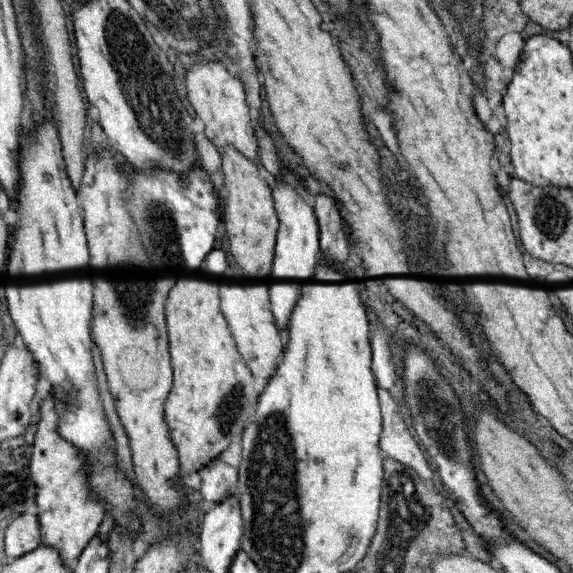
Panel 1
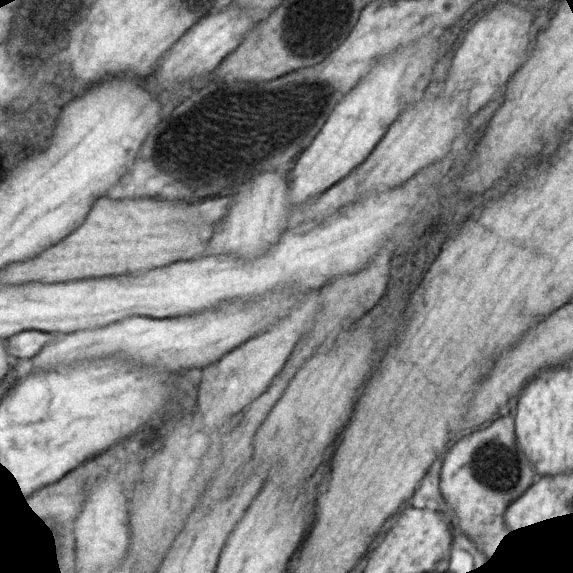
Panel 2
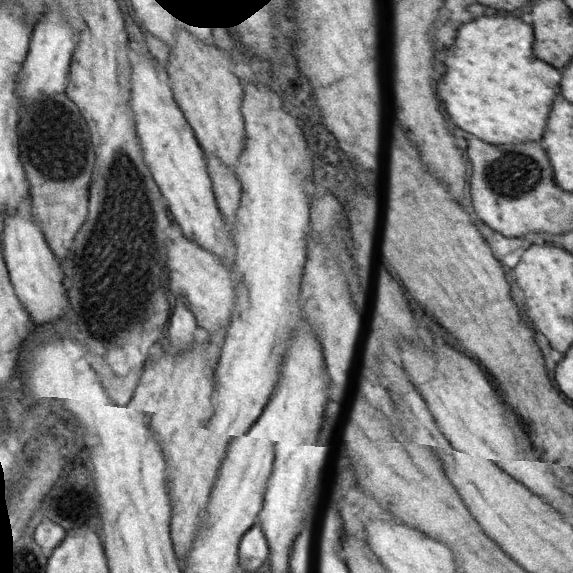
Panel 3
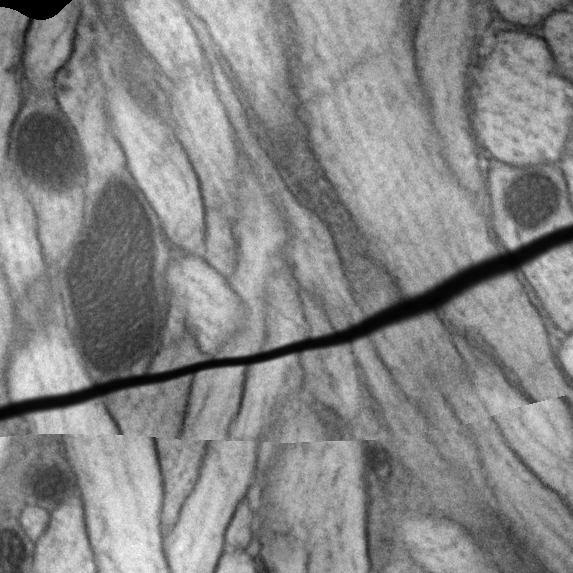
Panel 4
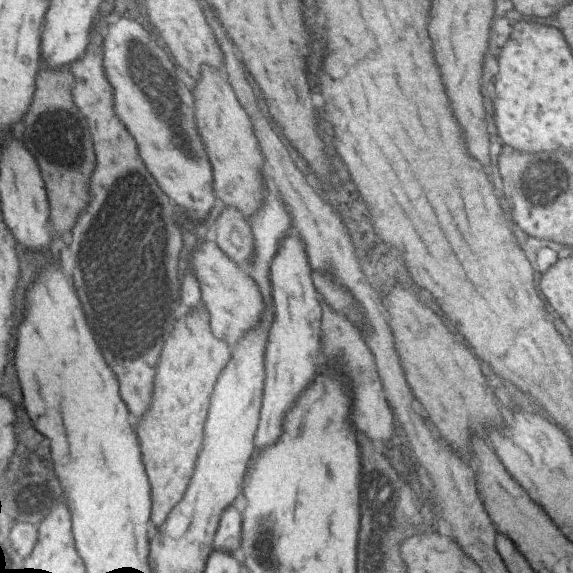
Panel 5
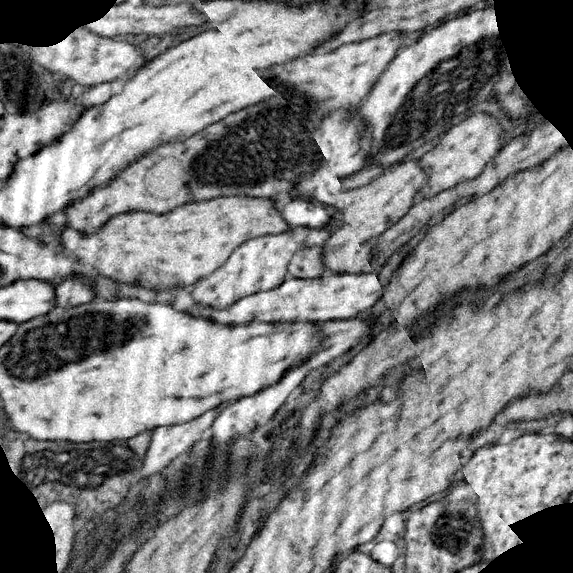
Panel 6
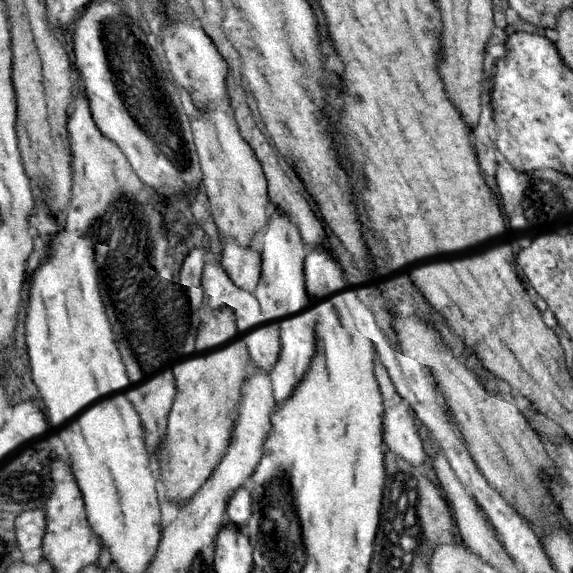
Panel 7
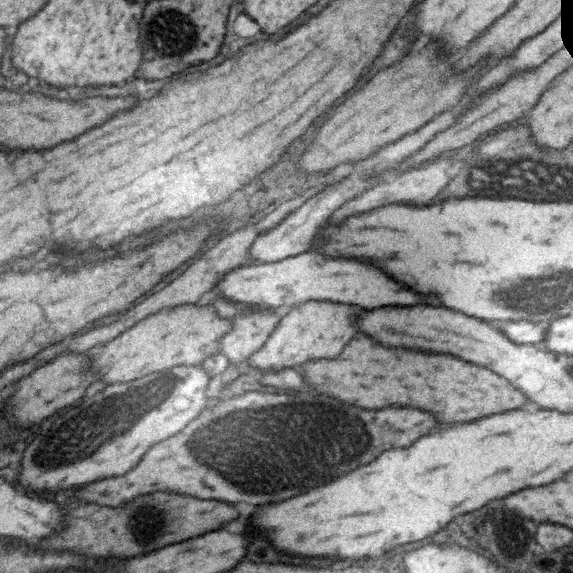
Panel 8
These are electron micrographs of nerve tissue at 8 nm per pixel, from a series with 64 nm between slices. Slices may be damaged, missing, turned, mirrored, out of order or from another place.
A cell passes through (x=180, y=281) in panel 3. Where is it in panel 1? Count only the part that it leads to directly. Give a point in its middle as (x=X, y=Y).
(x=244, y=299)

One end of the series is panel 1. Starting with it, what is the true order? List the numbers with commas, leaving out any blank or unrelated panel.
1, 6, 7, 8, 5, 4, 2, 3

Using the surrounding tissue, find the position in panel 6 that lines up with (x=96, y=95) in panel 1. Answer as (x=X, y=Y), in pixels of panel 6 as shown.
(x=433, y=38)

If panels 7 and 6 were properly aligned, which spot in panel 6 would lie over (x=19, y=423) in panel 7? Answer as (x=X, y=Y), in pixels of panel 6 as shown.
(x=112, y=48)

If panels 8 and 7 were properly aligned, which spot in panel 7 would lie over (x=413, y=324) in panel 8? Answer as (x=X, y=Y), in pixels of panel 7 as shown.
(x=252, y=406)

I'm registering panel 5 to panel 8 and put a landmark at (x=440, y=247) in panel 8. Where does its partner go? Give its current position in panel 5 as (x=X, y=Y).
(x=318, y=442)

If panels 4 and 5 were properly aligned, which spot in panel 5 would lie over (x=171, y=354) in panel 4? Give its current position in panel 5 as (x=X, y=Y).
(x=183, y=339)

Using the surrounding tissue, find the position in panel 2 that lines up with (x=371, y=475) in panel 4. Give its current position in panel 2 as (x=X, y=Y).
(x=134, y=444)

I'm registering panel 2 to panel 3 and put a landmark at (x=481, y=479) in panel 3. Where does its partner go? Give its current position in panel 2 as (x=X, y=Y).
(x=201, y=545)

